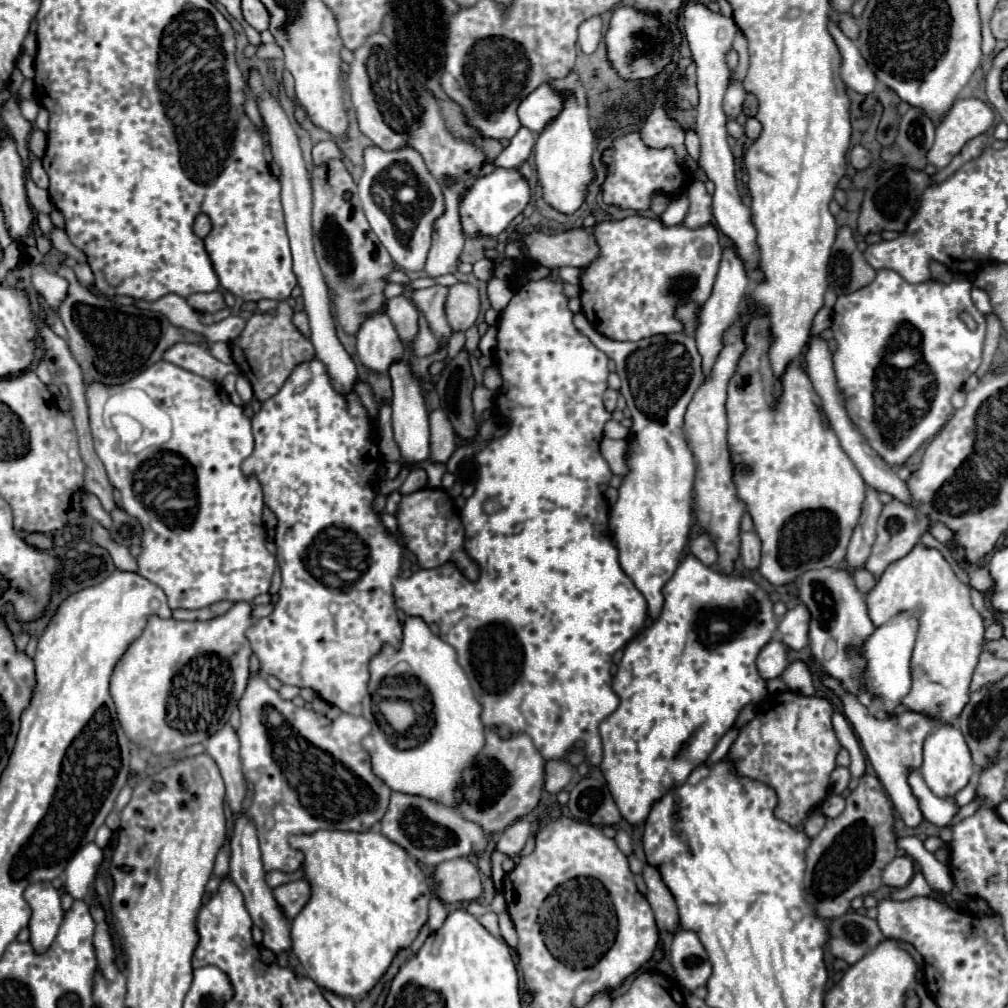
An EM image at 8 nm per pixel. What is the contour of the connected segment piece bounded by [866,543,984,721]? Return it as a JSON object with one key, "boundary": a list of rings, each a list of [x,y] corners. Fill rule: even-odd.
{"boundary":[[[918,543],[908,555],[886,567],[866,601],[874,625],[882,625],[896,611],[922,609],[918,649],[912,653],[912,691],[902,703],[942,721],[958,717],[968,703],[968,685],[984,645],[984,619],[972,605],[968,585],[958,579],[938,549]]]}

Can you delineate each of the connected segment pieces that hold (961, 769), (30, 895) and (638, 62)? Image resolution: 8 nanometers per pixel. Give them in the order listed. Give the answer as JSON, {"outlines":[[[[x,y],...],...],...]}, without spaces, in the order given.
{"outlines":[[[[940,723],[924,741],[924,761],[920,773],[930,787],[930,791],[938,797],[954,797],[974,773],[972,757],[968,753],[968,745],[960,733],[960,729],[952,723]]],[[[50,881],[30,883],[24,891],[24,899],[32,909],[30,917],[30,943],[32,947],[42,953],[52,945],[58,935],[62,923],[62,907],[60,907],[60,893],[52,887]]],[[[616,7],[610,19],[610,27],[604,35],[606,57],[610,67],[622,79],[652,79],[660,75],[674,59],[674,33],[668,23],[658,15],[640,11],[636,7]]]]}

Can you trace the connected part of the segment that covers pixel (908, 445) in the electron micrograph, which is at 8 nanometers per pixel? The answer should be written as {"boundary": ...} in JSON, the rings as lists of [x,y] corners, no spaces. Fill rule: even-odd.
{"boundary":[[[880,269],[870,285],[840,295],[834,305],[832,333],[838,341],[838,349],[832,359],[838,389],[854,425],[888,465],[904,465],[926,439],[932,439],[942,429],[954,413],[950,397],[954,391],[962,389],[966,379],[974,375],[982,363],[986,319],[976,309],[970,291],[972,283],[968,279],[952,279],[950,283],[924,281],[912,285],[896,271]],[[960,313],[970,313],[976,319],[978,329],[970,331],[960,319]]]}

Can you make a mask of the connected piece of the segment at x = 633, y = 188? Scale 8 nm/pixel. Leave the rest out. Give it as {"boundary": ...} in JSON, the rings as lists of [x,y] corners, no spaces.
{"boundary":[[[630,131],[626,135],[620,135],[614,139],[612,147],[604,149],[602,159],[606,165],[606,179],[602,183],[602,199],[606,205],[614,205],[620,209],[632,209],[632,211],[648,211],[654,195],[680,195],[684,193],[692,183],[694,175],[684,165],[678,163],[676,151],[672,147],[654,149],[648,147],[640,131]]]}

